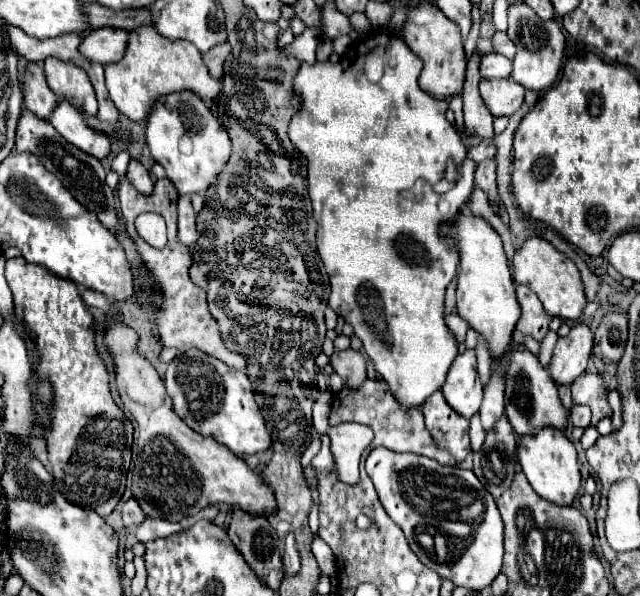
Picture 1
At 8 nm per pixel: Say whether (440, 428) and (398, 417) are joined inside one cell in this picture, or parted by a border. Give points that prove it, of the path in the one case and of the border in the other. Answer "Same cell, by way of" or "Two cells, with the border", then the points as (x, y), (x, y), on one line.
Two cells, with the border (420, 408), (424, 414), (426, 427), (431, 433), (435, 444), (439, 448), (450, 452), (453, 458), (460, 463)

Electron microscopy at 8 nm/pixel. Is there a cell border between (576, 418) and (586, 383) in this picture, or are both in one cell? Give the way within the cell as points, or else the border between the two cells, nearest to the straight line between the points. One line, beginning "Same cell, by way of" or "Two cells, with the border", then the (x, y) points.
Two cells, with the border (574, 404), (584, 404), (591, 409), (592, 418), (590, 421), (590, 425)

